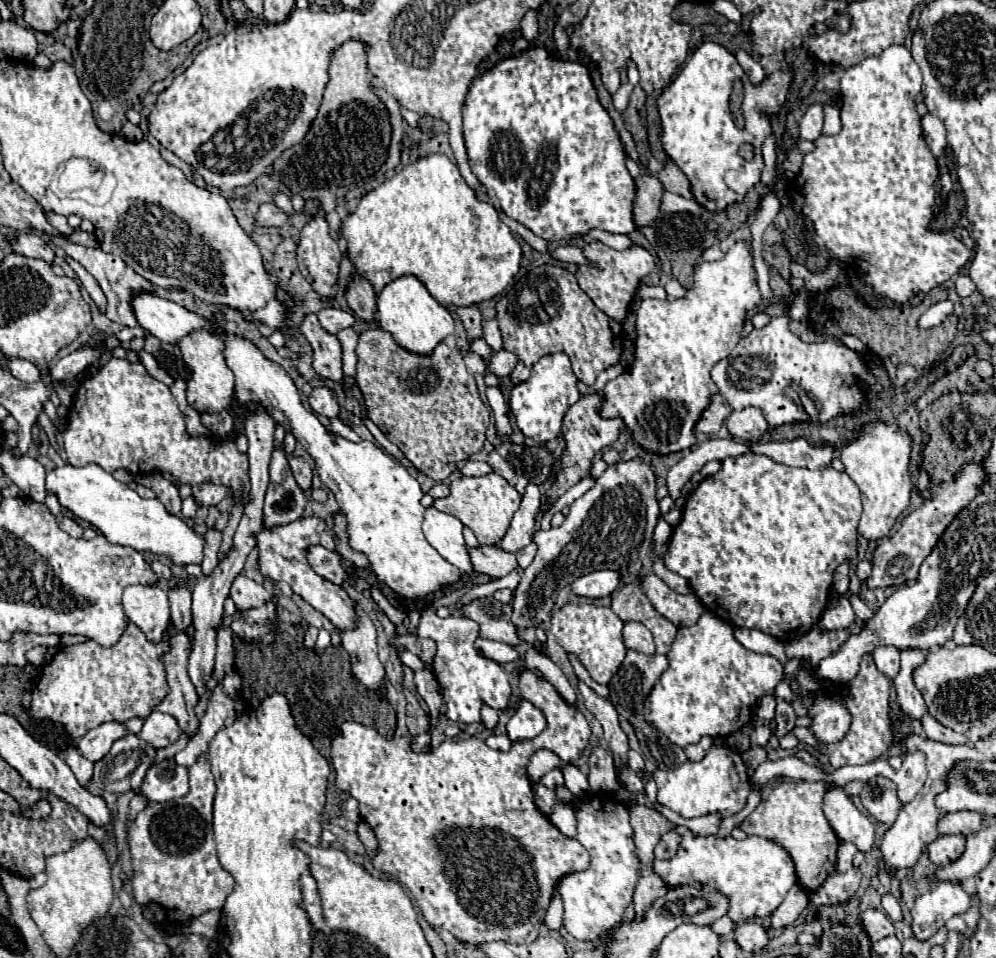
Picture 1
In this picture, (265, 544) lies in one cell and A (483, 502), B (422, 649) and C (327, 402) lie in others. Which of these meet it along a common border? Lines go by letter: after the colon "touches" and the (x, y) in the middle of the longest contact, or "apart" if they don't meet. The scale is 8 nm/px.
A: apart
B: apart
C: apart

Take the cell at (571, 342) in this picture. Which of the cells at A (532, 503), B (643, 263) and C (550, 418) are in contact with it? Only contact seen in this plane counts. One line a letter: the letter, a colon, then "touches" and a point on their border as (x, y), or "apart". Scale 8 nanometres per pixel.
A: apart
B: touches (592, 300)
C: touches (555, 353)

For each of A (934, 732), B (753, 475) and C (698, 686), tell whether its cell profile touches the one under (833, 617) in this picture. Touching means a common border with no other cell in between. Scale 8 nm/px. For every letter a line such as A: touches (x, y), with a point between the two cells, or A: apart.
A: apart
B: touches (821, 615)
C: apart

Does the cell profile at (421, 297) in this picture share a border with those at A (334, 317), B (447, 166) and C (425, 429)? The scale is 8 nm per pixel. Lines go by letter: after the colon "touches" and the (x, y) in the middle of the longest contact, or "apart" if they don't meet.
A: apart
B: touches (420, 281)
C: touches (402, 346)

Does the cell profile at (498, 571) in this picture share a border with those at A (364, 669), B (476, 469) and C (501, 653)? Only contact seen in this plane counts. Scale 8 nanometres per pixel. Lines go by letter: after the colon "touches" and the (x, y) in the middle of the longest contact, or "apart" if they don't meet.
A: apart
B: apart
C: apart

